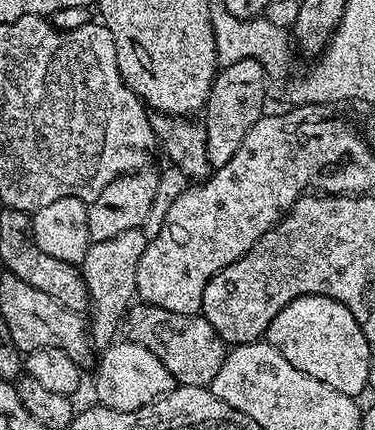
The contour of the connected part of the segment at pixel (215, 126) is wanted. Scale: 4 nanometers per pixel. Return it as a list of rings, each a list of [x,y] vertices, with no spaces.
[[[238,60],[238,64],[223,67],[212,81],[202,121],[206,128],[206,148],[213,167],[226,164],[226,160],[238,152],[242,140],[246,140],[246,132],[250,132],[250,128],[254,128],[254,124],[265,113],[264,81],[266,75],[258,60]]]

